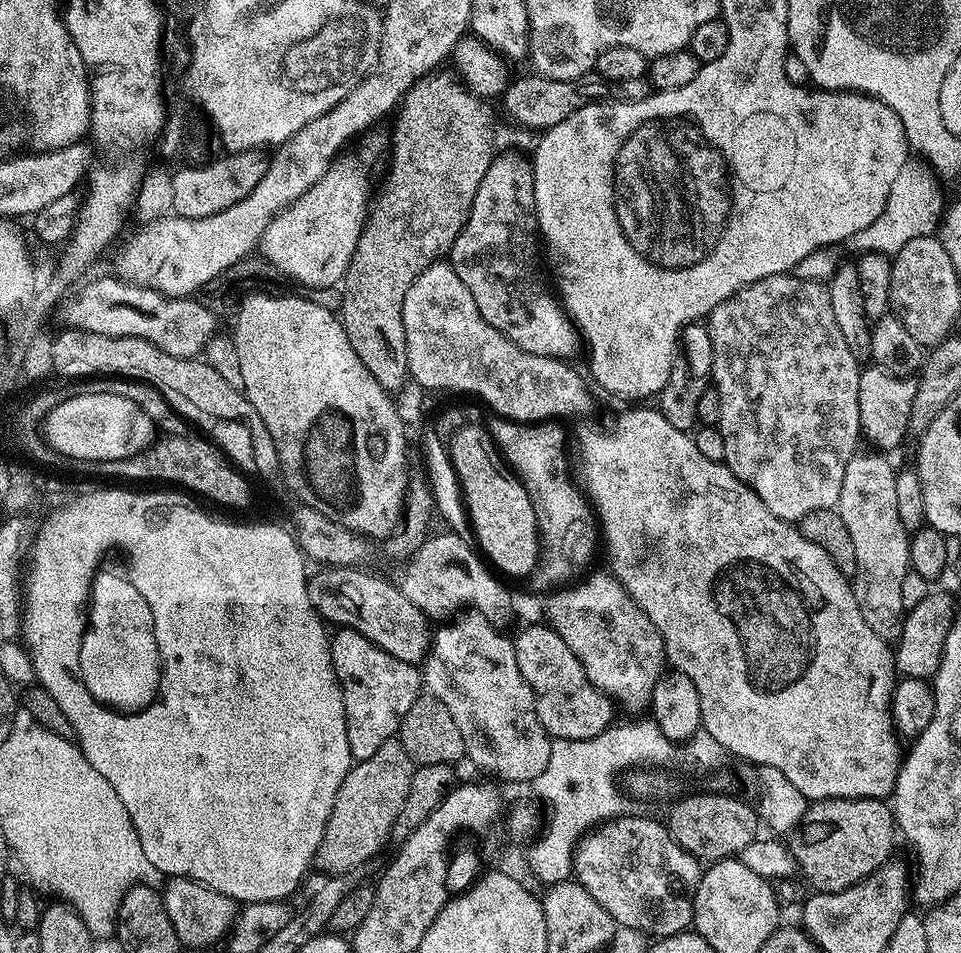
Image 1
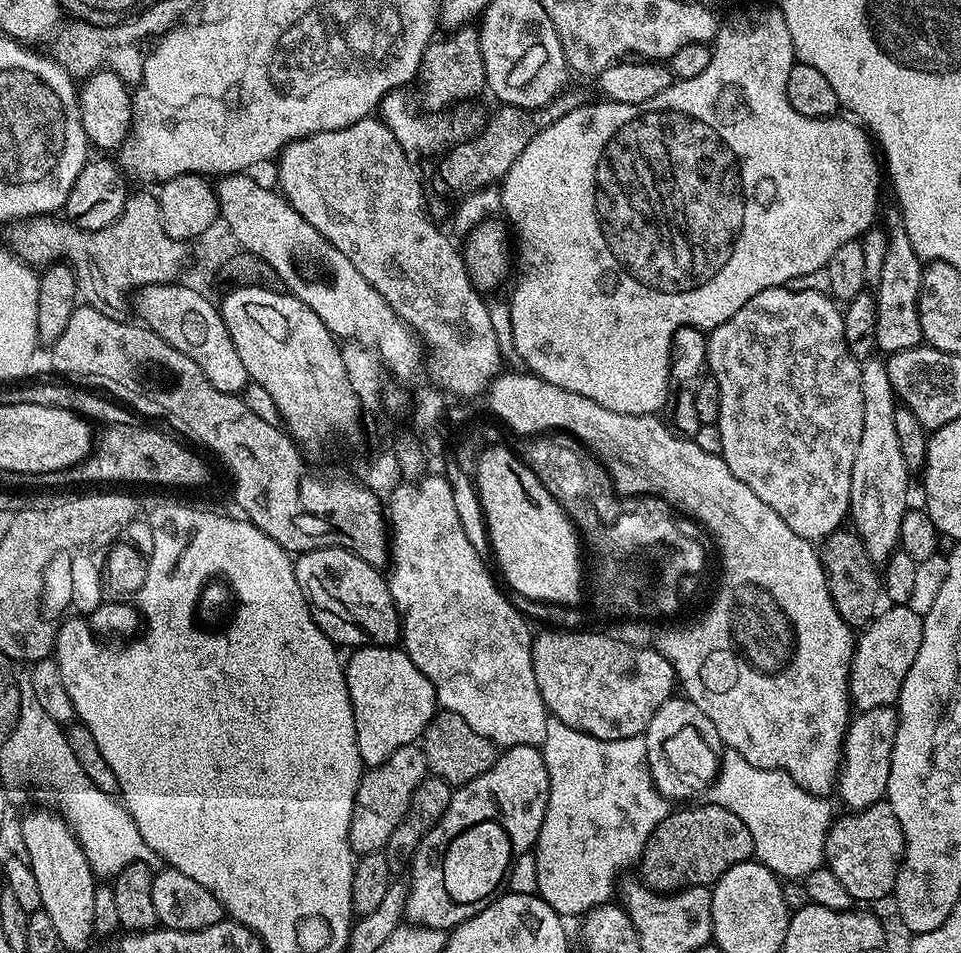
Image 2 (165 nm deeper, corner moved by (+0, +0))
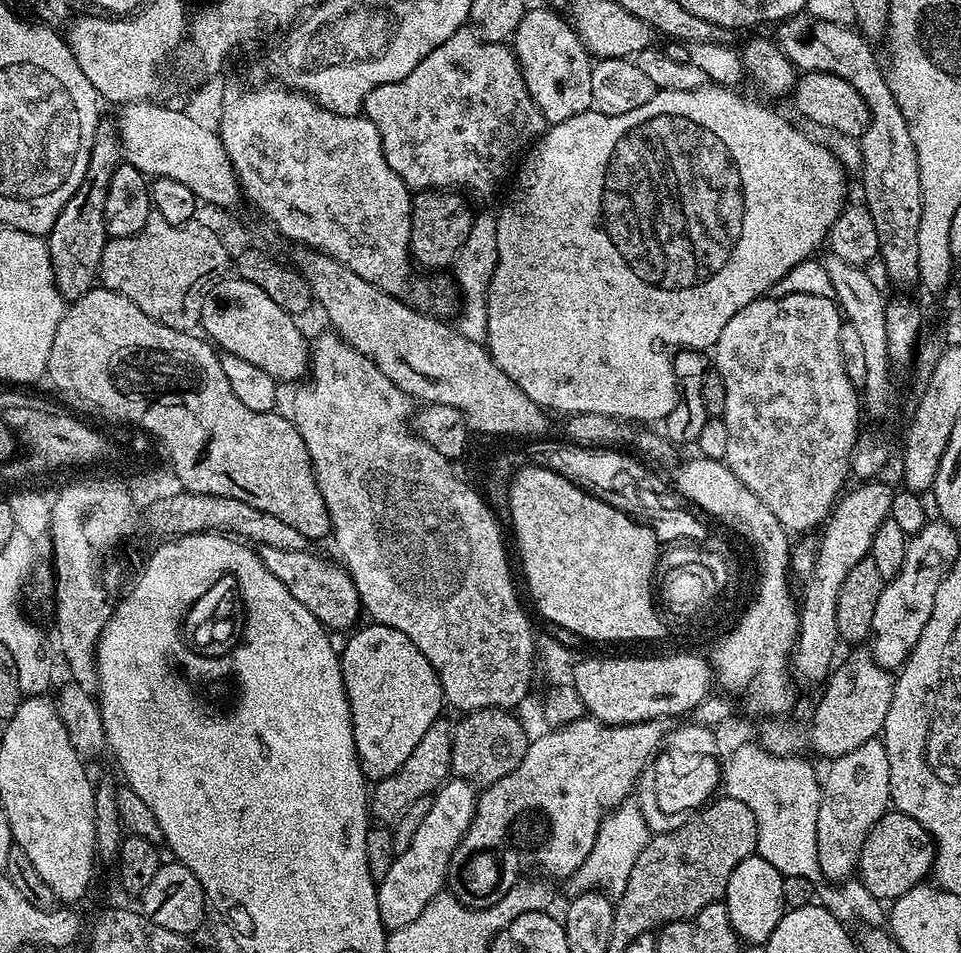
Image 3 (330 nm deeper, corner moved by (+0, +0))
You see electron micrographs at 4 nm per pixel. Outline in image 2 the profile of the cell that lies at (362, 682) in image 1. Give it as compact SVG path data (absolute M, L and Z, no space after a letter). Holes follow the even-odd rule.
M360 646L353 652L349 660L347 657L344 677L354 710L358 754L365 769L377 768L394 750L416 744L423 737L424 727L438 711L436 691L403 647Z

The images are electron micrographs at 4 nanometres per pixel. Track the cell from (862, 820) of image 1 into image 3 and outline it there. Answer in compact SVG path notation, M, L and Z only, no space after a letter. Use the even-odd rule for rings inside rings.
M889 810L872 827L862 846L858 879L874 899L894 902L902 894L914 890L929 879L935 860L936 844L929 832L921 824L914 822L914 818Z

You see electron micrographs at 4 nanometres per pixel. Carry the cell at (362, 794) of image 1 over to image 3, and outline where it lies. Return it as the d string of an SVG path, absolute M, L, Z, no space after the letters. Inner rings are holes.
M441 718L433 722L430 730L422 734L422 742L418 742L414 754L410 754L410 758L406 758L406 762L402 762L402 766L398 766L398 770L390 774L390 778L375 781L370 792L370 808L375 815L377 812L384 819L381 821L388 822L388 819L391 821L399 817L410 806L410 802L423 796L432 796L449 779L452 771L453 725L447 724L446 720Z

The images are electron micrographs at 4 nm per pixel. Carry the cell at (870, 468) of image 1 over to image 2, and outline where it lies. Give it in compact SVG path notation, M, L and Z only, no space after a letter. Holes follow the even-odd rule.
M869 358L860 364L862 438L858 442L858 454L850 478L848 510L851 527L866 546L866 554L870 554L873 564L882 566L897 551L900 543L902 518L910 507L910 473L906 462L902 462L902 446L898 446L898 433L894 426L898 401L890 386L888 365L883 359L876 359Z

